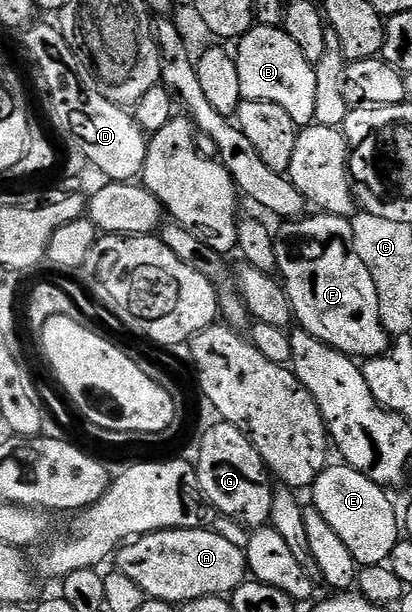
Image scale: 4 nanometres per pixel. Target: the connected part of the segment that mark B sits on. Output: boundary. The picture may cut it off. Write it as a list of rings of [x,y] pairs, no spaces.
[[[254,24],[236,45],[235,56],[242,98],[246,101],[279,103],[279,107],[283,107],[283,111],[295,119],[298,127],[314,124],[317,71],[311,62],[303,59],[303,51],[299,51],[285,28]]]

